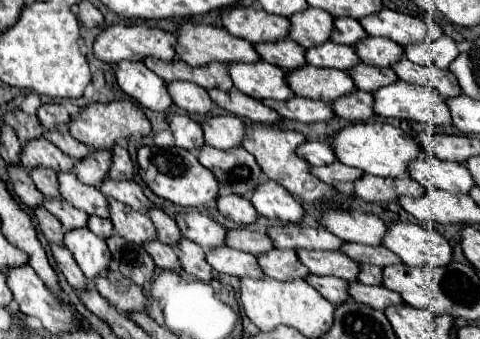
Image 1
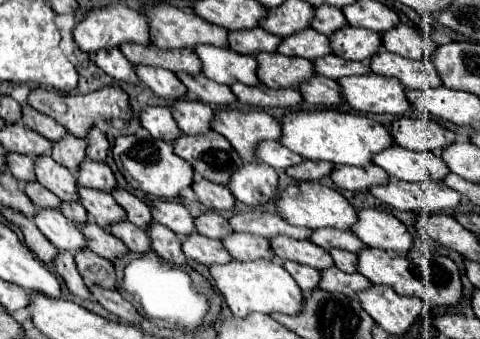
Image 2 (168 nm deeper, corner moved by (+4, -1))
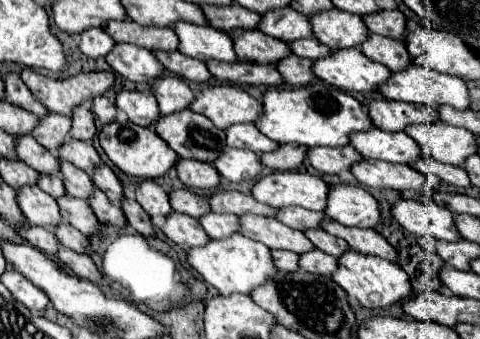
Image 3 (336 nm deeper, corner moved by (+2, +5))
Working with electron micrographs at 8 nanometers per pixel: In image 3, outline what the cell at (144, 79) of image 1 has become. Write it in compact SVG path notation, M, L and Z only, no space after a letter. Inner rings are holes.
M86 28L80 34L80 52L84 52L88 58L100 58L106 56L106 52L110 52L110 48L114 46L114 40L102 30L102 28Z

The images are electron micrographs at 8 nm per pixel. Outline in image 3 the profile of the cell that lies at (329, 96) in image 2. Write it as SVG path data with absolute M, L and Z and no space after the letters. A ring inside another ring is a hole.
M286 56L286 60L282 58L280 62L276 62L276 70L280 72L282 80L296 88L296 86L306 86L314 80L314 72L312 72L312 62L308 58L300 58L300 56Z

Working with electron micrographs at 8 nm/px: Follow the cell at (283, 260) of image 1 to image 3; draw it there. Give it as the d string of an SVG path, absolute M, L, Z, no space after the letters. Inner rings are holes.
M208 212L200 216L200 226L210 238L222 238L238 232L238 216L234 214L218 214L218 212Z

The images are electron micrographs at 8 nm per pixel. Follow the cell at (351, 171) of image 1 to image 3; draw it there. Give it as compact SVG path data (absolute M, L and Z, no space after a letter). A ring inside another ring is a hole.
M280 144L274 152L262 152L262 164L272 168L272 170L296 170L304 158L306 158L308 148L298 146L298 144Z

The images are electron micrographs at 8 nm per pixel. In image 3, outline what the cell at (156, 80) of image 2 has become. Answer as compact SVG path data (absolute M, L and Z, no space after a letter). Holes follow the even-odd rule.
M126 42L114 44L114 48L106 54L106 62L112 66L114 72L132 82L152 82L164 72L150 50Z

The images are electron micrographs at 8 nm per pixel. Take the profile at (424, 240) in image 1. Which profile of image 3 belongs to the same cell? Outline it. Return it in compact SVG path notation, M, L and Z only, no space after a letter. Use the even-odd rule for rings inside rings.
M334 184L326 198L326 216L344 226L374 228L380 220L378 202L360 186Z

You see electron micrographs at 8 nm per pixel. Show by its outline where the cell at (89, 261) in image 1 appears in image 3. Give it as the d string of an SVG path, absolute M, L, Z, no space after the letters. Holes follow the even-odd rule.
M20 186L16 188L16 198L22 214L30 224L36 226L46 226L46 228L56 228L60 224L60 210L56 200L42 192L38 186Z

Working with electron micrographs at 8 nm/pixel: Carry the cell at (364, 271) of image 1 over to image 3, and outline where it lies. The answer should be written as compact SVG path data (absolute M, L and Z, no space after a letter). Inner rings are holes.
M304 230L304 234L318 250L322 250L334 258L338 258L348 248L348 244L342 238L334 238L324 230Z

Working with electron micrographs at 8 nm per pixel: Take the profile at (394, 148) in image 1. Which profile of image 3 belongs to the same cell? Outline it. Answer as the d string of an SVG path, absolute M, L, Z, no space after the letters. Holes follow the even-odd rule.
M314 80L308 86L300 86L300 88L268 88L262 94L262 114L260 118L254 122L254 126L258 126L258 130L268 136L270 140L278 142L278 144L302 144L302 146L342 146L348 144L348 136L350 132L360 132L360 130L368 130L372 128L372 120L370 116L362 110L360 102L354 100L350 94L346 94L344 90L338 90L322 80Z

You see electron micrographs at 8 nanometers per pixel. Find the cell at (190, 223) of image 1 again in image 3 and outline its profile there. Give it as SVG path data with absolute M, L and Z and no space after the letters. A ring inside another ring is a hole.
M142 180L136 184L136 200L150 216L166 216L172 212L168 192L154 180Z

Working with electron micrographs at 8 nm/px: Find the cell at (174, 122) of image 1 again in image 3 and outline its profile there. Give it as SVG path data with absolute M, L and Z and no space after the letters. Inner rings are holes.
M120 90L116 92L116 106L126 112L128 120L138 126L152 126L152 122L160 116L158 104L150 92L136 90Z

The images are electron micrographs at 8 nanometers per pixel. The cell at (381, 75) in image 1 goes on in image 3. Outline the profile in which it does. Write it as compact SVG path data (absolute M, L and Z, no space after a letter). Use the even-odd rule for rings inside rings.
M300 38L300 40L290 42L288 46L292 52L296 52L296 56L310 58L310 60L318 60L318 58L324 58L330 54L330 50L316 38Z

